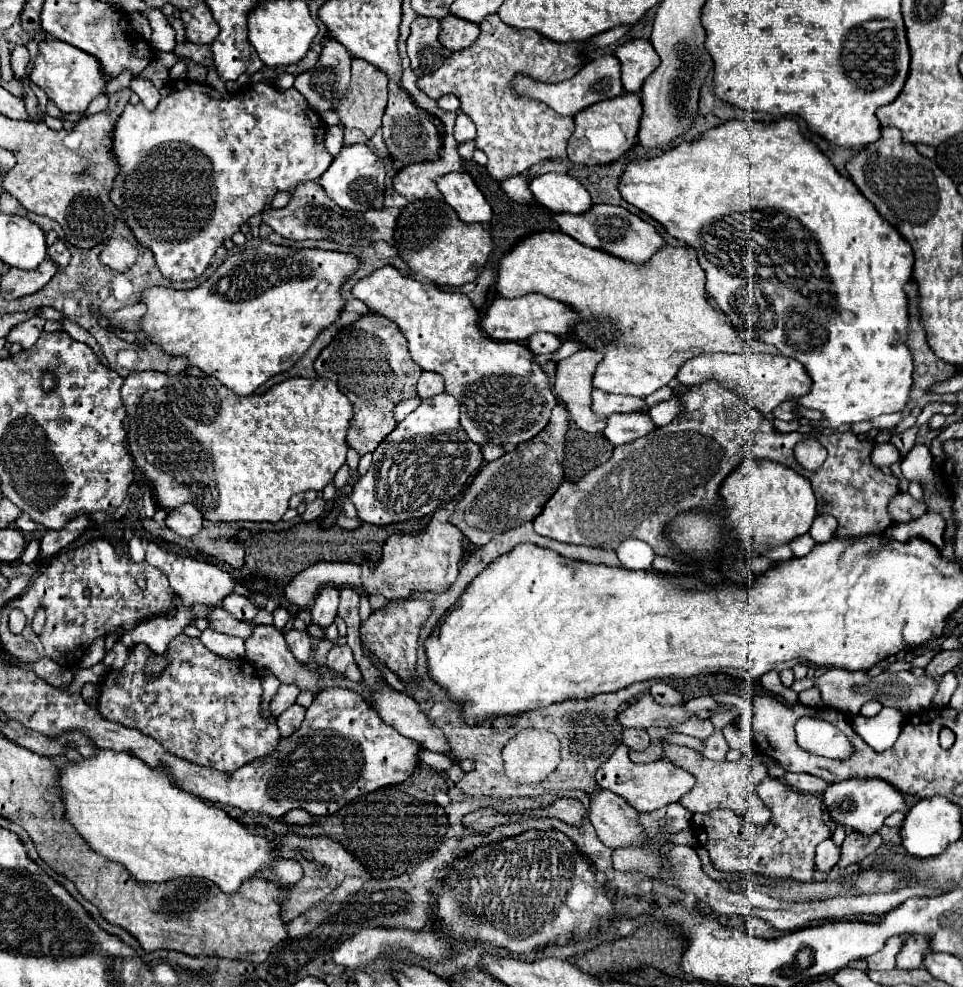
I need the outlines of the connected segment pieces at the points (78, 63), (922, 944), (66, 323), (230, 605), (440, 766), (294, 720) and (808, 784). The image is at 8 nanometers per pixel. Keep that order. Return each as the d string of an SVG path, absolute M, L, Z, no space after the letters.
M44 41L40 45L30 81L40 85L46 91L48 99L52 99L62 113L82 113L94 97L104 93L108 77L94 55L62 41Z
M908 935L896 957L896 967L898 969L918 969L918 967L922 967L922 959L926 953L928 953L926 937Z
M64 318L61 323L64 331L66 331L73 339L86 343L89 347L92 347L92 350L98 355L100 361L102 361L104 365L108 365L108 362L101 351L100 345L88 331L68 318Z
M232 593L232 595L224 597L222 609L228 611L232 617L236 617L240 621L252 621L254 613L258 611L258 607L252 599L248 599L244 595L238 595L238 593Z
M422 749L422 753L420 753L420 763L428 765L428 767L434 767L434 769L438 769L438 771L448 771L450 767L456 765L456 761L446 759L446 755L440 755L440 753L434 753L434 751L428 751L428 749Z
M294 703L290 709L286 709L286 711L276 719L278 729L280 729L280 735L282 735L282 737L290 737L290 735L302 725L304 717L306 717L306 707Z
M786 773L784 779L790 787L798 791L806 791L806 793L824 793L828 789L826 781L814 775L806 775L806 773Z

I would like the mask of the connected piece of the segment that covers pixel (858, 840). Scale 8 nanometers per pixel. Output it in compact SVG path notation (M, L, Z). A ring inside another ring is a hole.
M850 831L842 843L842 861L837 863L828 873L826 881L833 881L842 875L842 872L848 865L860 863L864 857L868 857L870 853L874 853L882 843L882 837L878 833L874 835L860 835L856 831Z

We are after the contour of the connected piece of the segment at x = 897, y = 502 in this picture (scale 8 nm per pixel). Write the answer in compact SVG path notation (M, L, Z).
M898 493L898 495L894 495L892 501L890 501L890 505L888 505L888 515L892 517L894 523L914 521L914 519L918 519L924 511L926 511L926 505L914 501L908 493Z

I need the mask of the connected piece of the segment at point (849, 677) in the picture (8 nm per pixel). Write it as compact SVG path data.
M828 669L822 677L812 677L812 679L804 677L804 679L794 681L792 689L796 693L800 693L800 691L806 691L810 687L818 687L820 695L822 695L822 703L826 707L838 709L838 711L852 717L870 699L878 699L878 701L882 701L882 705L894 707L894 709L898 709L902 713L922 713L922 711L932 707L932 697L936 695L938 685L940 685L938 677L936 679L926 677L926 675L914 677L910 671L898 671L898 673L884 673L882 671L878 677L868 677L862 671L850 673L850 671L844 671L844 669Z

